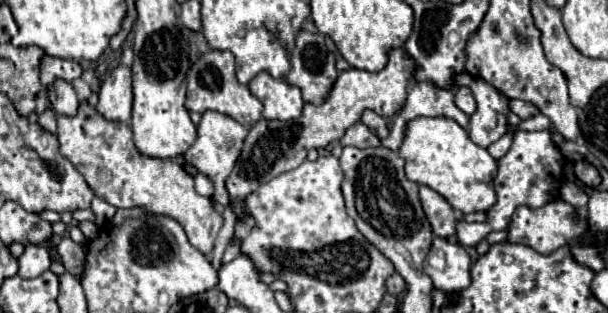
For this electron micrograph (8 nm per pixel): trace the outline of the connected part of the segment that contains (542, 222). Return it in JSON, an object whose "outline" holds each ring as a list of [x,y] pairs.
{"outline":[[[561,199],[561,201],[551,201],[539,209],[529,209],[525,205],[517,207],[507,227],[507,241],[529,245],[539,253],[551,253],[553,249],[559,249],[569,241],[581,239],[583,233],[585,233],[585,217],[577,217],[575,209]]]}

